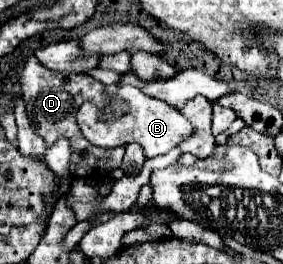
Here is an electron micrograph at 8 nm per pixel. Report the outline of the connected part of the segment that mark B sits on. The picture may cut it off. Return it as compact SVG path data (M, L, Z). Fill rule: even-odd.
M119 85L117 93L111 95L111 101L107 107L97 107L91 101L85 101L77 113L77 123L83 135L97 147L117 147L117 145L127 145L135 141L143 147L145 157L165 155L167 151L177 147L183 139L187 139L193 133L191 123L177 109L141 93L133 85ZM115 99L121 99L125 103L125 113L121 113L119 117L113 117L113 111L111 111L111 105L115 103Z

